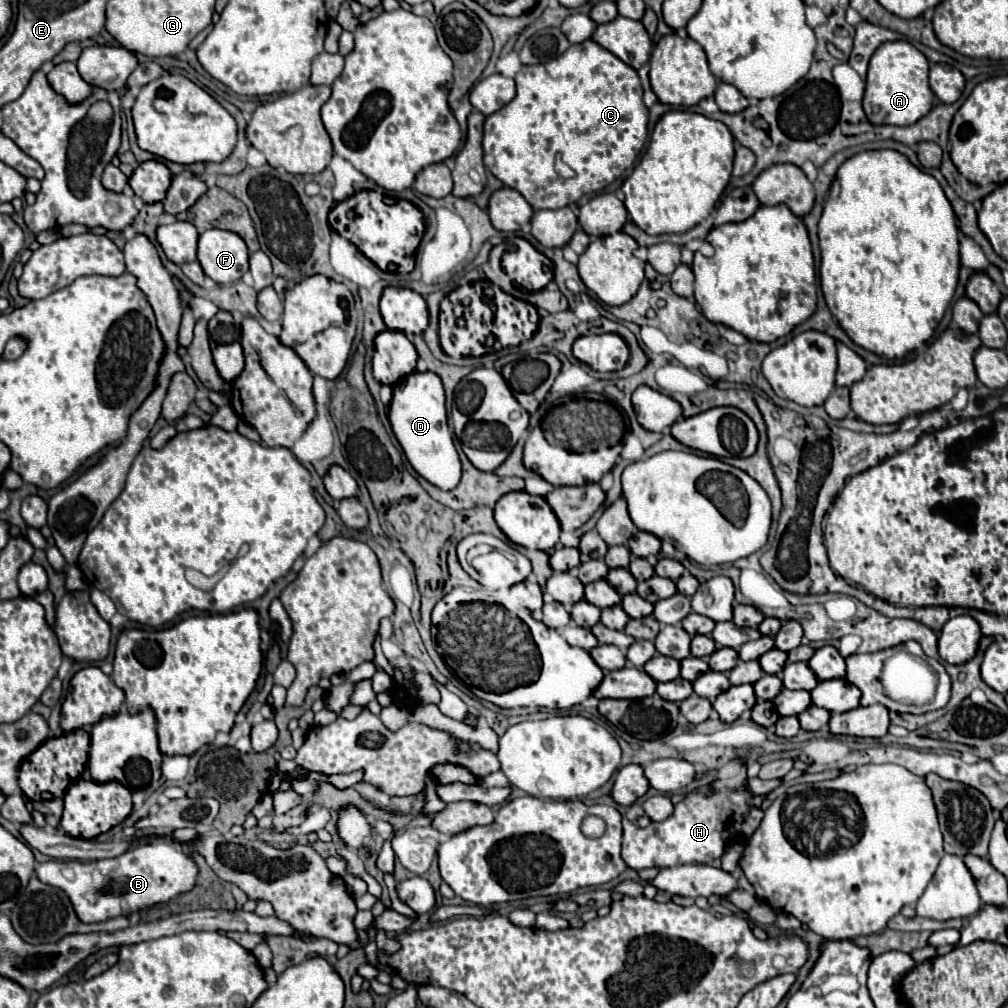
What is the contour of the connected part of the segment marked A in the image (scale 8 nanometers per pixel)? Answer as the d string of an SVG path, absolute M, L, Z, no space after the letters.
M909 41L883 43L869 61L863 109L873 125L913 125L933 107L935 93L929 87L929 61Z

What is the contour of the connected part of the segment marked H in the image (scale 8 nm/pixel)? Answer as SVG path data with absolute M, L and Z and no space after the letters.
M741 771L729 779L715 779L709 785L697 787L675 805L675 811L661 823L651 821L647 827L639 827L625 816L621 859L627 867L639 871L647 867L675 867L685 863L707 863L721 859L727 845L743 837L751 837L761 825L765 811L761 803L767 795L753 795L747 787L747 773Z

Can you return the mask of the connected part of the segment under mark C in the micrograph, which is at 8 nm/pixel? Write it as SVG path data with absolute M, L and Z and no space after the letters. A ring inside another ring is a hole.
M587 39L585 43L577 43L571 45L561 57L551 59L549 63L541 63L541 65L523 65L521 71L515 75L515 83L517 83L517 95L511 103L507 103L505 107L501 107L499 111L495 111L493 115L489 115L485 119L485 127L483 127L483 163L485 167L507 187L517 189L527 203L533 207L533 211L537 209L559 209L559 207L567 207L569 203L575 203L581 199L583 193L600 192L613 183L617 177L621 177L641 155L645 141L647 141L647 121L649 121L649 111L643 103L643 89L641 89L641 81L639 75L633 67L629 67L627 63L623 63L621 59L617 59L613 53L605 51L603 47L599 47L597 43L593 43L591 39ZM555 153L563 155L563 161L577 173L575 179L561 179L555 169L553 169L553 161L555 161Z

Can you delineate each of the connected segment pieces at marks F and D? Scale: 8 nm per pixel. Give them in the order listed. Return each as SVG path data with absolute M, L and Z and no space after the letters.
M207 229L201 233L197 257L205 275L219 285L235 283L249 271L247 245L231 231Z
M413 371L401 379L401 383L395 383L389 405L389 421L405 457L423 479L445 491L457 487L461 481L461 461L451 439L445 411L445 390L437 375L431 371Z

